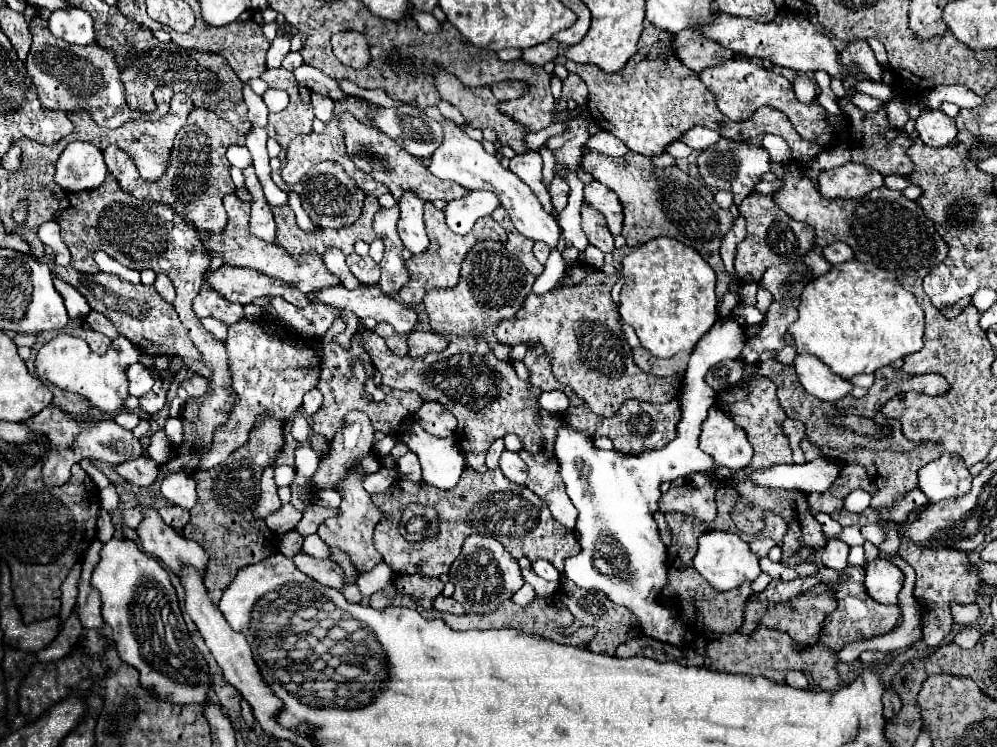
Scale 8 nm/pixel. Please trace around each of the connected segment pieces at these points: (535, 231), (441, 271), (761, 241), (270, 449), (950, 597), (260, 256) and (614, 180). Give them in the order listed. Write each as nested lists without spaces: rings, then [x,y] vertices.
[[[432,107],[432,109],[426,109],[424,111],[430,119],[436,119],[442,127],[444,127],[444,141],[442,145],[436,149],[436,153],[432,155],[432,161],[428,165],[428,169],[440,177],[440,179],[450,179],[450,181],[456,181],[458,185],[470,189],[470,191],[476,191],[476,189],[486,189],[486,191],[492,191],[498,195],[498,201],[500,205],[510,213],[510,219],[514,223],[514,227],[518,229],[518,233],[522,233],[524,237],[528,239],[538,239],[538,241],[544,241],[548,243],[550,247],[556,247],[560,243],[560,229],[558,229],[558,223],[554,221],[554,217],[550,213],[546,213],[538,201],[538,197],[534,195],[534,191],[522,183],[510,169],[504,169],[500,165],[500,161],[486,153],[484,147],[470,139],[456,123],[448,121],[442,117],[442,113],[438,111],[438,107]]]
[[[426,203],[424,205],[424,223],[426,223],[426,233],[430,237],[430,245],[428,249],[418,255],[413,255],[408,261],[406,261],[406,268],[409,273],[408,285],[404,285],[404,289],[400,289],[400,299],[414,307],[414,305],[420,305],[424,295],[432,289],[448,289],[448,287],[456,287],[458,285],[458,279],[460,279],[460,265],[466,257],[466,253],[472,249],[474,243],[478,241],[500,241],[500,243],[506,243],[508,235],[506,231],[492,219],[492,217],[484,217],[478,221],[478,231],[470,231],[468,235],[456,235],[452,233],[448,227],[446,227],[446,221],[444,221],[444,213],[438,211],[432,203]]]
[[[750,193],[738,207],[738,213],[746,219],[746,229],[748,237],[738,245],[738,255],[736,255],[736,273],[744,283],[758,283],[762,273],[768,267],[782,265],[794,259],[804,257],[808,251],[814,249],[814,239],[816,231],[804,223],[794,221],[788,217],[780,207],[776,207],[772,195],[762,195],[762,193]]]
[[[262,417],[252,427],[248,445],[236,449],[224,465],[218,465],[210,471],[198,471],[194,475],[198,503],[190,511],[190,521],[184,527],[182,535],[200,543],[210,555],[208,573],[204,577],[208,591],[224,591],[240,567],[258,563],[262,557],[272,555],[278,547],[278,535],[272,533],[264,521],[256,521],[252,517],[252,505],[256,505],[256,497],[260,497],[260,477],[264,469],[276,461],[282,445],[282,421]]]
[[[904,541],[900,545],[900,557],[908,561],[908,565],[916,571],[916,585],[914,585],[914,597],[920,605],[924,605],[924,643],[928,647],[938,647],[940,641],[946,639],[946,635],[952,629],[952,615],[948,613],[950,603],[974,603],[976,591],[980,587],[980,575],[974,569],[974,565],[968,561],[968,555],[958,549],[932,549],[922,547],[912,541]]]
[[[224,195],[224,209],[228,213],[228,223],[222,229],[222,233],[200,233],[198,237],[204,245],[204,249],[212,255],[212,257],[222,257],[226,261],[226,265],[232,267],[248,267],[248,269],[256,269],[268,277],[274,279],[282,279],[288,285],[300,289],[302,293],[312,293],[312,291],[320,291],[322,287],[328,285],[340,285],[340,279],[336,275],[332,275],[324,261],[320,257],[316,257],[316,253],[308,253],[304,257],[288,257],[288,253],[284,253],[284,247],[280,243],[266,243],[260,241],[258,237],[254,237],[248,231],[248,219],[250,219],[250,203],[238,199],[236,195]]]
[[[632,151],[622,159],[604,157],[600,153],[584,153],[582,169],[590,171],[596,181],[608,185],[620,197],[624,205],[622,237],[628,247],[648,243],[656,237],[672,237],[696,249],[716,273],[716,297],[720,305],[722,297],[730,289],[732,275],[724,269],[718,249],[720,241],[734,223],[734,215],[714,201],[712,191],[702,181],[684,173],[676,165],[668,169],[652,169],[652,161],[648,157]]]

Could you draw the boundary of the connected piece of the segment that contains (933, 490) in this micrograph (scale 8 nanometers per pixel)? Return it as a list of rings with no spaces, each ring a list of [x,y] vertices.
[[[942,453],[936,461],[928,463],[918,473],[920,489],[926,493],[930,503],[942,499],[960,497],[972,487],[972,475],[960,455]]]

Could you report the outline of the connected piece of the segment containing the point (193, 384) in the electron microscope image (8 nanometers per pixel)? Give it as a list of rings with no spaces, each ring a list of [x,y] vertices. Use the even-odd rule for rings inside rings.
[[[196,375],[196,377],[188,379],[188,383],[184,383],[184,389],[186,389],[192,397],[200,397],[202,393],[204,393],[204,395],[208,393],[208,389],[210,389],[210,381],[208,381],[206,377]]]

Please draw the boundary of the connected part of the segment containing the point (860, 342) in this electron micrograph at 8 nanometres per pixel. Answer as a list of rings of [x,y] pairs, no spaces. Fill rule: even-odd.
[[[850,259],[832,265],[826,275],[804,287],[798,313],[798,321],[788,329],[796,339],[796,351],[816,355],[844,379],[874,373],[922,345],[924,313],[916,297],[898,283],[892,271],[872,263]]]

